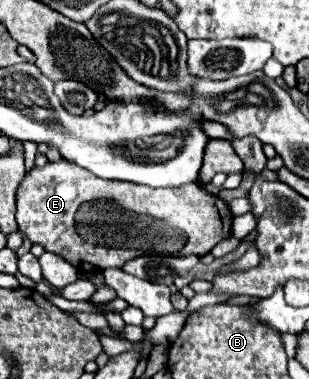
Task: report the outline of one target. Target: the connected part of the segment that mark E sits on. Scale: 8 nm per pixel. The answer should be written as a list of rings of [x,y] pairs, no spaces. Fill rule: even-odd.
[[[62,158],[26,172],[16,192],[16,222],[28,240],[62,256],[78,272],[92,274],[104,268],[122,268],[128,260],[144,254],[204,256],[230,236],[232,212],[224,200],[206,194],[198,184],[156,190],[102,180]]]

